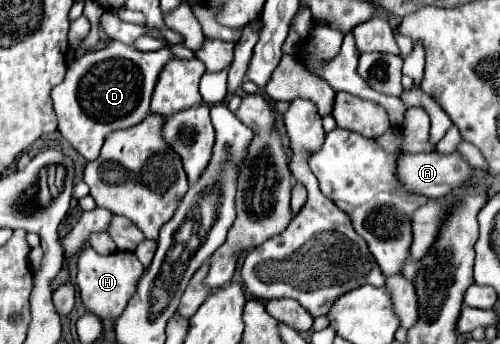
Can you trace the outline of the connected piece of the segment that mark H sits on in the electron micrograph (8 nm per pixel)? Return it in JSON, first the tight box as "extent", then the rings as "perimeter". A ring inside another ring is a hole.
{"extent":[77,247,143,319],"perimeter":[[[91,247],[81,249],[77,259],[77,285],[81,291],[81,299],[91,313],[101,319],[115,319],[125,309],[131,293],[135,291],[135,281],[143,275],[143,265],[129,251],[115,251],[109,255],[99,255]]]}

